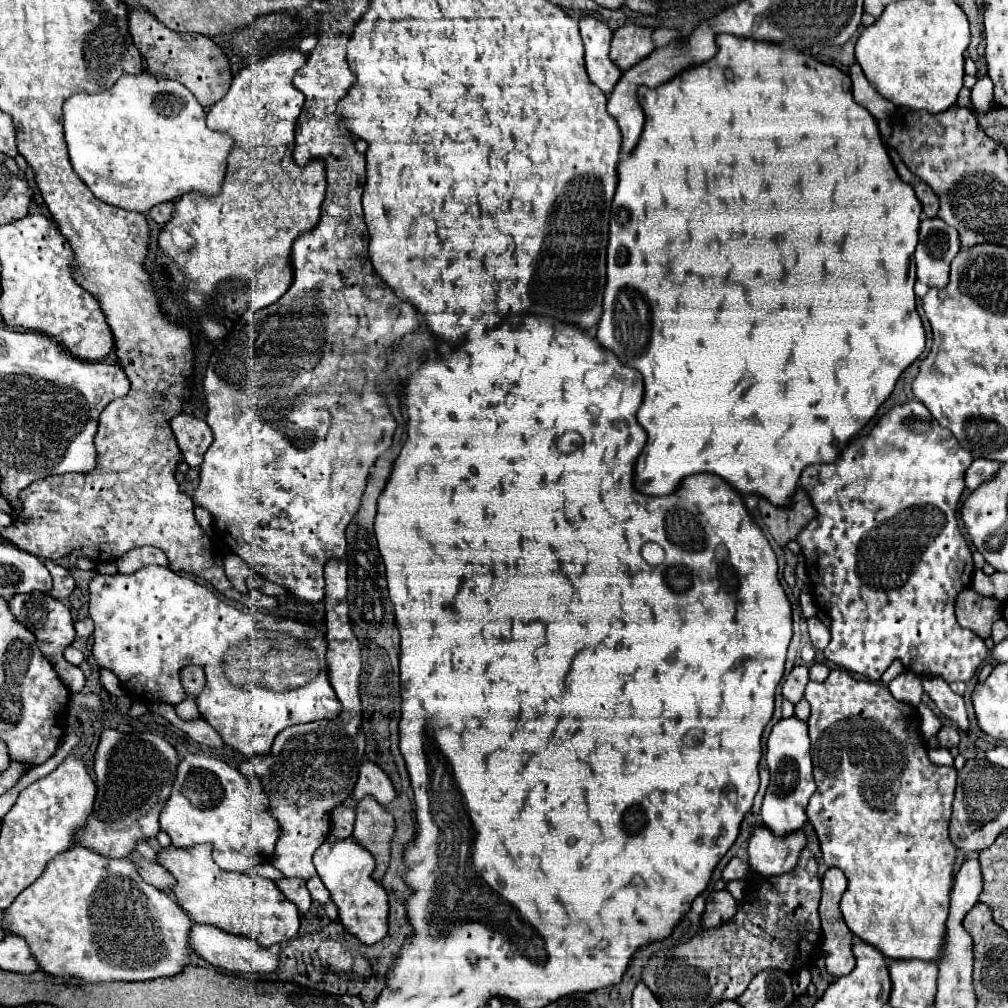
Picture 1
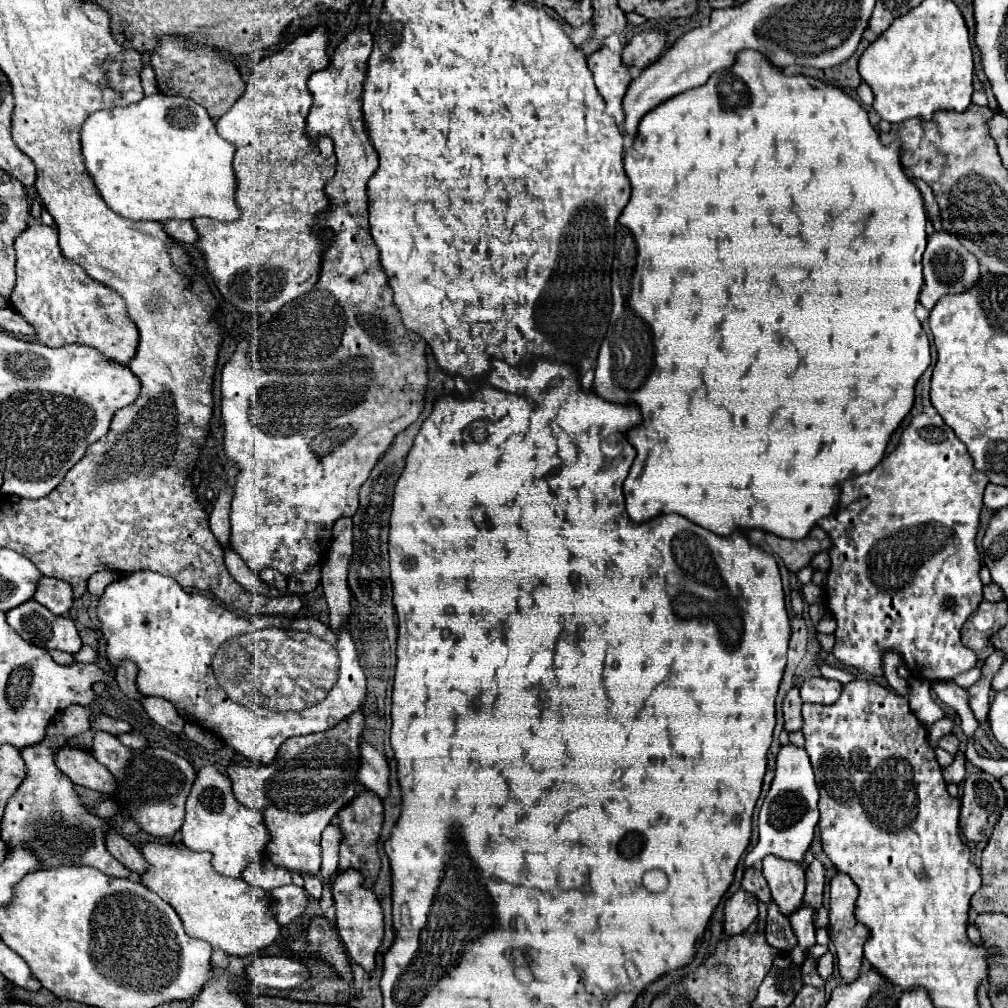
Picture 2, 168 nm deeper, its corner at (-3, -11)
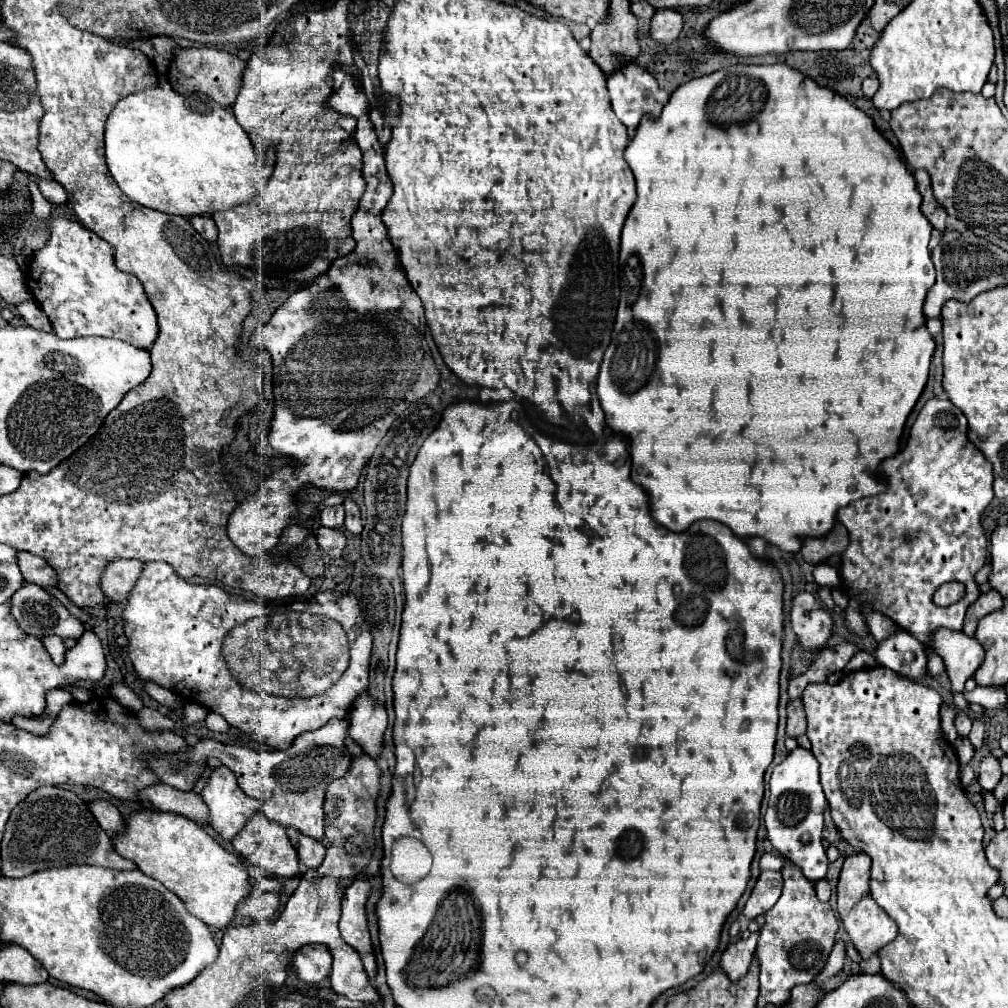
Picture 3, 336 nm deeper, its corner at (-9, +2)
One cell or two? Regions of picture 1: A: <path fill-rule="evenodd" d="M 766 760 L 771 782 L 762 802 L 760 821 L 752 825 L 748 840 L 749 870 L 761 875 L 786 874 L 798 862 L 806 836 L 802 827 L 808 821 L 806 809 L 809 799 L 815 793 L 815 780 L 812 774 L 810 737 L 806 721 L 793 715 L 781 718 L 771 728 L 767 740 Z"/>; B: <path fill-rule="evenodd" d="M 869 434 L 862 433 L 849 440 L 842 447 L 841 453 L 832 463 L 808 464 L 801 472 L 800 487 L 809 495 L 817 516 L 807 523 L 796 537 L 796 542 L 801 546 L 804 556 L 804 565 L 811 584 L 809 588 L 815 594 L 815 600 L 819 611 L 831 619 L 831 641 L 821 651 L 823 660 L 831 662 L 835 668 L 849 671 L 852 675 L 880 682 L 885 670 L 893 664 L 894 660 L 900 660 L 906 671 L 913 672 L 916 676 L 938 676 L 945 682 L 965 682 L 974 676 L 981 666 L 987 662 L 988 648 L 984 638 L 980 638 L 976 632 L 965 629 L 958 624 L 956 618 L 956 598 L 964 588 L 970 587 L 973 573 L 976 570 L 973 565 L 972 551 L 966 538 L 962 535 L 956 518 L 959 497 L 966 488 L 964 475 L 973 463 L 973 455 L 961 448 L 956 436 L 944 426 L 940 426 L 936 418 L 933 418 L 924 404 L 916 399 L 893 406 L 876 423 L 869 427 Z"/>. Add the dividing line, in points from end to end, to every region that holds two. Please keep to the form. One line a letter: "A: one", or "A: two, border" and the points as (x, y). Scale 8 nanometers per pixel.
A: two, border (759, 822), (775, 834), (784, 834), (791, 830), (801, 829)
B: one

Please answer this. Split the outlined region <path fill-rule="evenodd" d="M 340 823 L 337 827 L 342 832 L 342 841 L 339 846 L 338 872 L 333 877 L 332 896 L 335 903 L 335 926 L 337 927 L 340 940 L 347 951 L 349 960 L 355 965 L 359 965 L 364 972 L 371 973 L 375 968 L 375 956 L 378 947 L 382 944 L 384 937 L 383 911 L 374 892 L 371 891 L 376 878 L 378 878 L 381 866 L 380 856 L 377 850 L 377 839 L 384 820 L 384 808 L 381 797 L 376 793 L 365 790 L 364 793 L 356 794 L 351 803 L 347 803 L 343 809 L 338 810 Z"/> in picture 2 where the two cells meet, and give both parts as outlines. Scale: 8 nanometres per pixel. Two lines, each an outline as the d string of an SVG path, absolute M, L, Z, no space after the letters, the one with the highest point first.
M365 790L364 793L356 794L351 803L347 803L343 809L338 810L340 823L337 827L342 832L342 841L339 846L339 872L352 868L358 871L363 877L363 886L372 888L376 878L378 878L381 866L380 856L377 850L377 839L384 820L384 808L381 797L376 793Z
M346 869L333 877L332 896L335 903L335 926L340 940L347 951L349 960L359 965L364 972L371 973L375 968L375 956L384 937L383 911L371 888L363 886L363 877L356 870Z

